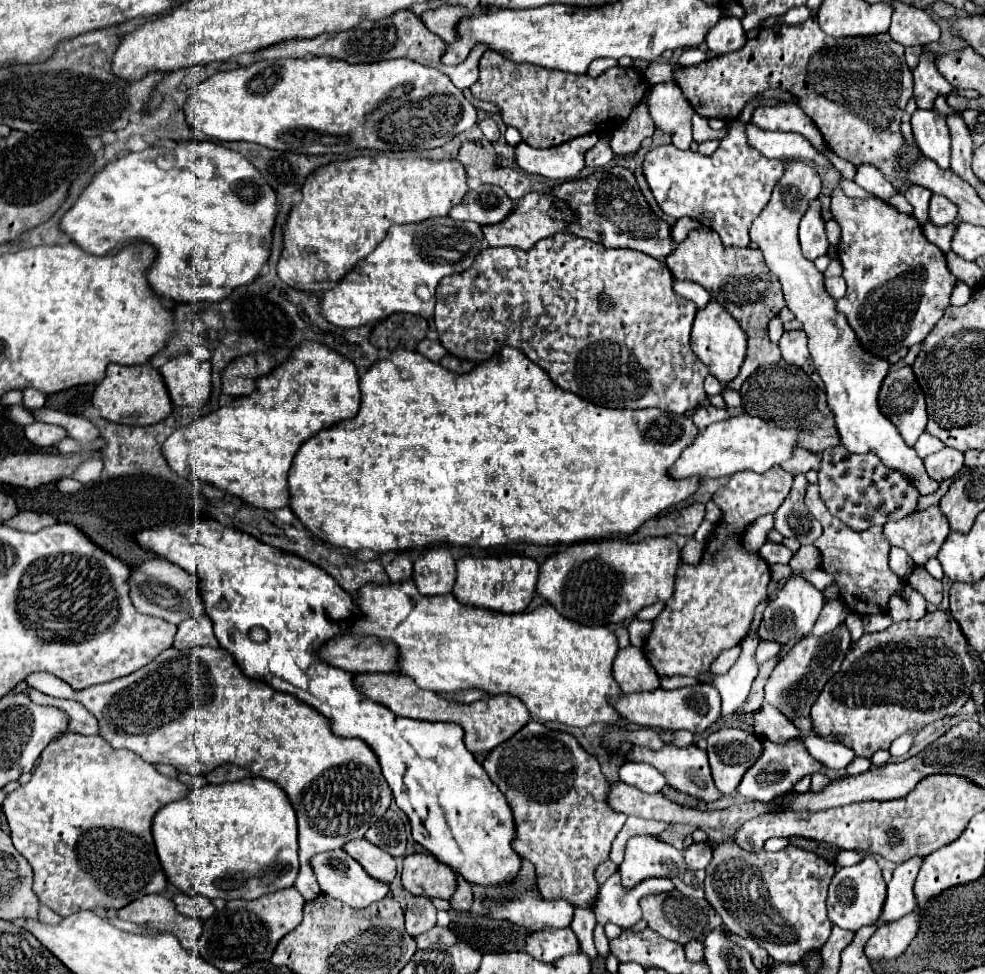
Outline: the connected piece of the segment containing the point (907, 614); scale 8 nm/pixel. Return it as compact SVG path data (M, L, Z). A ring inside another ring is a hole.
M904 582L904 588L902 588L900 596L898 594L892 596L888 608L892 608L892 610L888 610L888 614L894 622L918 620L920 616L926 614L926 600L908 582Z

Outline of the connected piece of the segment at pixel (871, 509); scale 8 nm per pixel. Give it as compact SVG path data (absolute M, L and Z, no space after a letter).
M840 444L820 454L818 486L826 508L852 530L868 530L876 524L906 518L916 510L920 498L920 490L900 470L888 468L874 454L852 454Z

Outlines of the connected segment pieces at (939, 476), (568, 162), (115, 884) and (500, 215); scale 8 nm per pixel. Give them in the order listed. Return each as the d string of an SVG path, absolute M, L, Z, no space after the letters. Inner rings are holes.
M942 448L940 452L924 458L924 464L928 476L936 482L942 482L946 478L952 478L964 466L964 454L954 448Z
M584 134L576 140L546 150L520 142L516 146L516 164L528 174L538 174L550 180L572 180L584 168L584 152L596 142L596 134Z
M66 732L44 748L40 764L32 772L32 780L10 792L2 810L8 818L16 850L34 870L34 892L38 900L64 918L78 910L118 910L140 896L156 894L166 888L166 874L158 860L150 826L158 808L188 796L188 792L190 788L184 782L162 776L136 752L124 748L116 750L102 740L102 736Z
M484 184L482 192L470 190L464 200L448 212L448 216L454 220L472 220L486 226L502 222L510 210L512 200L504 194L502 188Z

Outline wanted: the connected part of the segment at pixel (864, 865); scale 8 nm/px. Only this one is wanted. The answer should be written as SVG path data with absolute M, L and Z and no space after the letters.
M866 856L862 862L848 868L840 868L834 874L828 888L828 898L826 898L828 918L832 920L832 924L856 932L860 926L874 924L878 920L884 898L886 898L886 882L882 878L882 870L874 860L874 856Z

